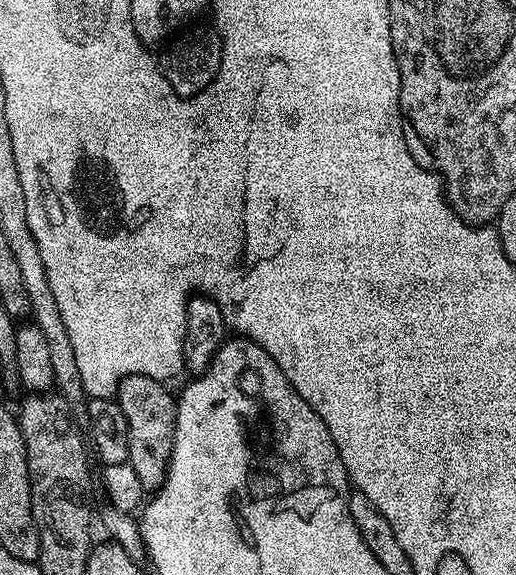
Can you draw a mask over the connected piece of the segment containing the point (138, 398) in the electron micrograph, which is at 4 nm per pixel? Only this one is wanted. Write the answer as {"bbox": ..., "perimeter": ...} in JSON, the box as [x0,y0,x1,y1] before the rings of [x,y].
{"bbox":[117,375,177,489],"perimeter":[[[130,375],[119,382],[117,402],[129,425],[129,453],[127,462],[137,473],[144,489],[158,489],[167,478],[167,466],[171,464],[171,450],[175,444],[177,402],[174,394],[166,391],[164,384],[153,377]]]}

